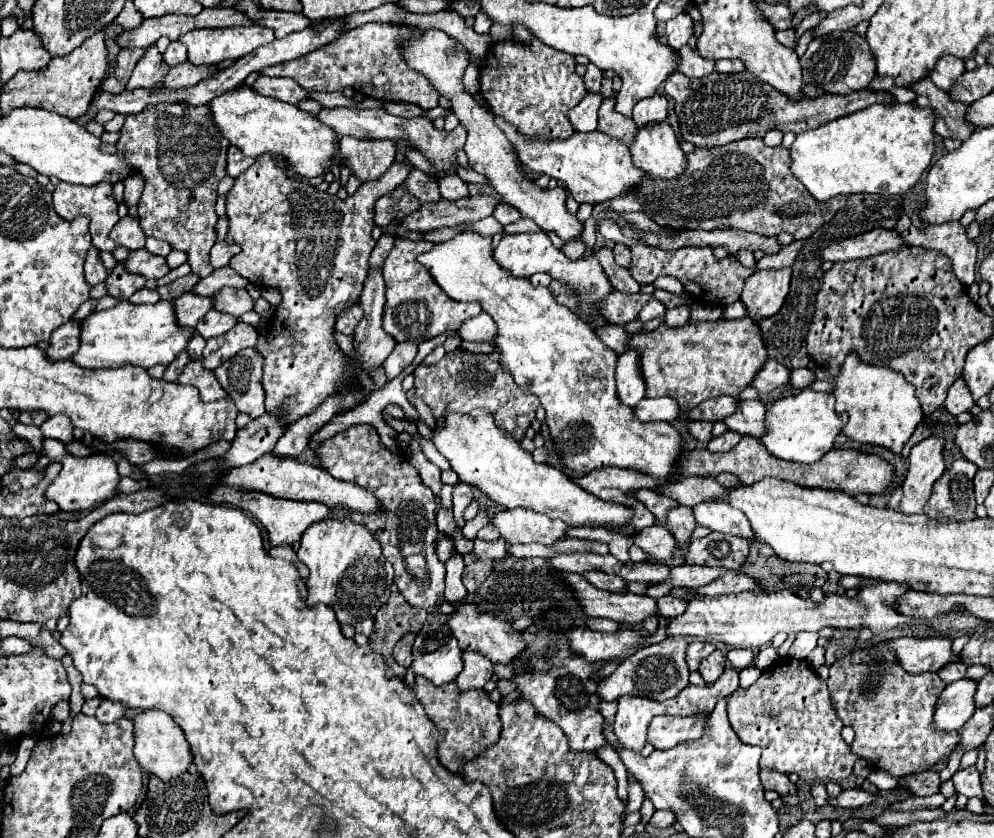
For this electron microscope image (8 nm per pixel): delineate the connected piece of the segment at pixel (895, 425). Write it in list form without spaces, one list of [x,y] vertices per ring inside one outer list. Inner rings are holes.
[[[848,355],[838,377],[828,375],[828,371],[824,369],[816,369],[816,377],[836,383],[836,411],[844,411],[848,415],[842,435],[852,441],[886,447],[892,453],[900,455],[916,425],[922,421],[922,411],[914,395],[914,387],[896,371],[888,371],[884,367],[870,367],[866,363],[860,363],[856,355]]]

